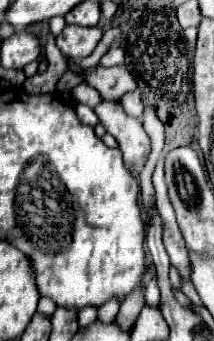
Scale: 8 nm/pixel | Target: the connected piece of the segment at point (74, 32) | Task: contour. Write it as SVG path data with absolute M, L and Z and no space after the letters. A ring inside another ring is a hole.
M66 25L64 31L56 37L56 45L66 57L82 59L82 57L88 57L94 51L100 37L102 37L100 27Z

